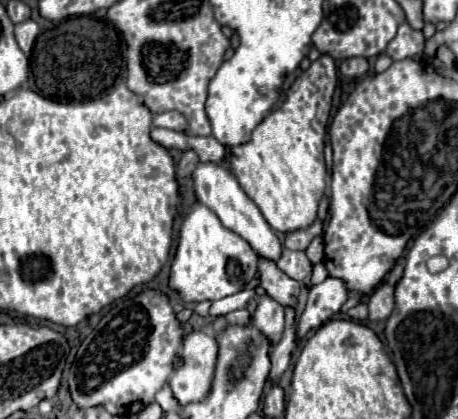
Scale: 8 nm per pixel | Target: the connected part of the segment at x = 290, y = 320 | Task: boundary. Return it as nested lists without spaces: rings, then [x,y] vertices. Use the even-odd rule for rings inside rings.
[[[288,306],[286,308],[286,328],[282,338],[272,344],[272,372],[270,372],[270,380],[278,380],[282,376],[282,372],[288,368],[290,364],[290,356],[294,352],[294,348],[298,346],[298,324],[296,324],[296,308]]]

